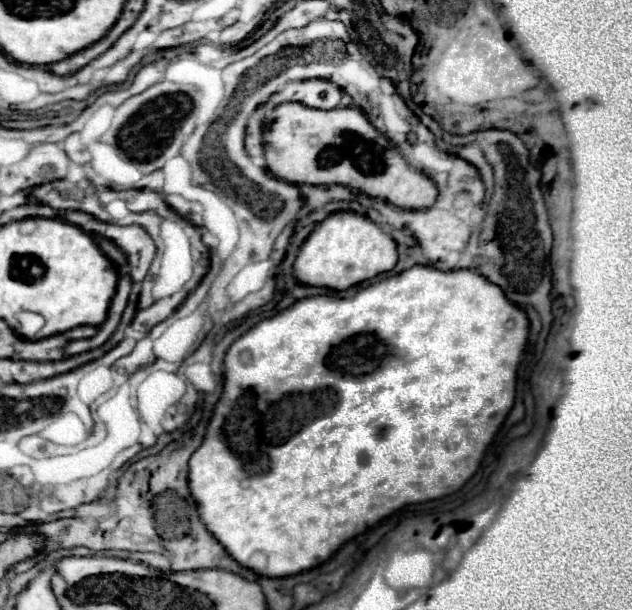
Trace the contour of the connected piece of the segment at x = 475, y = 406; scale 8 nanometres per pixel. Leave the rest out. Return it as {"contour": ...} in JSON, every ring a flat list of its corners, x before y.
{"contour":[[412,266,358,290,352,298,304,298,274,318,258,322,228,348,224,358,224,392,214,408,202,446,190,458,190,492,198,502,202,522,238,564,266,578,284,578,326,562,344,542,378,524,392,510,404,504,436,500,438,490,442,490,442,496,460,490,478,470,488,444,512,410,516,370,528,338,526,328,530,328,526,314,494,282,474,270,442,272,432,266]]}

